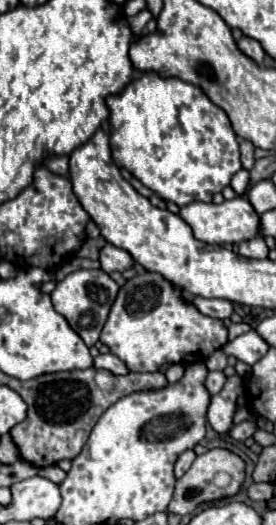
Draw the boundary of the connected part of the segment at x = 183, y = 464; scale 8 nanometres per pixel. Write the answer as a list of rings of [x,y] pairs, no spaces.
[[[192,449],[184,451],[184,453],[178,457],[178,461],[176,461],[176,477],[182,477],[182,475],[190,469],[190,465],[192,465],[194,459],[196,459],[196,453],[194,453]]]

